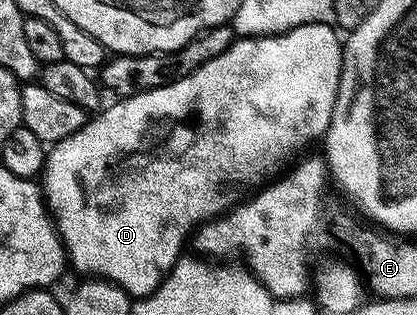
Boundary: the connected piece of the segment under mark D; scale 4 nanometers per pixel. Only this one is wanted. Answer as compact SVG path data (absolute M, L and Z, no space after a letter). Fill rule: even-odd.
M323 22L297 26L285 34L271 34L267 38L241 36L227 48L227 52L215 56L215 60L207 60L207 64L191 72L191 76L183 76L183 80L175 80L163 88L151 88L130 98L114 101L114 106L107 107L102 114L94 113L89 122L83 124L83 128L79 128L79 132L67 136L67 140L52 143L45 155L45 169L40 175L39 185L45 195L45 204L57 224L57 234L65 246L68 265L72 269L74 266L83 274L81 276L92 276L94 279L117 283L134 299L146 298L151 292L155 292L178 258L182 257L184 250L181 249L184 246L186 249L187 239L202 222L232 210L246 196L274 181L302 153L300 150L304 146L311 145L316 138L317 141L324 139L331 124L335 96L339 92L342 49L342 35L332 25Z

